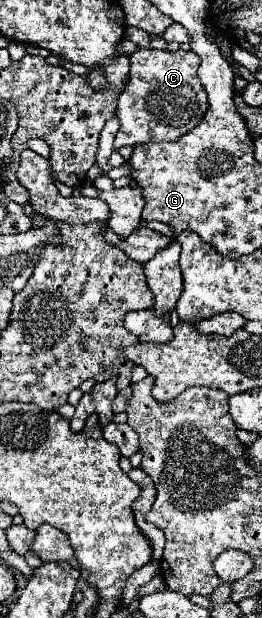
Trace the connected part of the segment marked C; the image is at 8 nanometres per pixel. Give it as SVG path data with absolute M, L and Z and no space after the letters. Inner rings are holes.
M127 26L125 36L139 36L141 42L139 48L129 54L131 78L117 100L117 118L121 122L121 128L115 136L113 148L119 150L121 146L179 140L201 122L209 108L207 92L197 78L197 68L201 60L197 60L195 52L169 52L147 48L149 34L133 26Z

